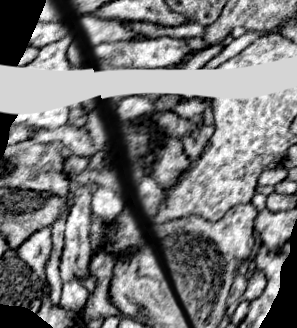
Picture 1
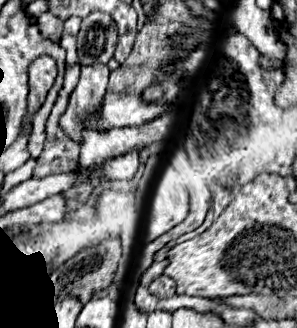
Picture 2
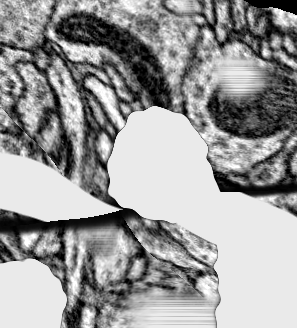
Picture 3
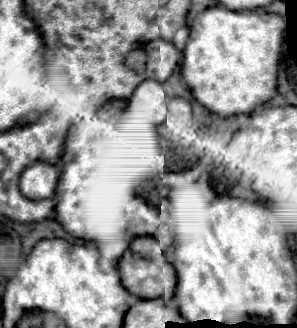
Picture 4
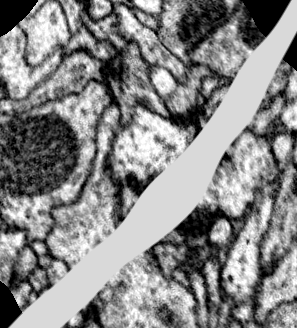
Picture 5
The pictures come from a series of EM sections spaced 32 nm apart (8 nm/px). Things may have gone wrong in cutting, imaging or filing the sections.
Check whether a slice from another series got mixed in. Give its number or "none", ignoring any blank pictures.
4

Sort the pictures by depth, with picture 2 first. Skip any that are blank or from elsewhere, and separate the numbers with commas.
2, 3, 5, 1

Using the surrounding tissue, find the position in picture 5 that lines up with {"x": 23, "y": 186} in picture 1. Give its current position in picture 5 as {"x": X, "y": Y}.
{"x": 221, "y": 27}

